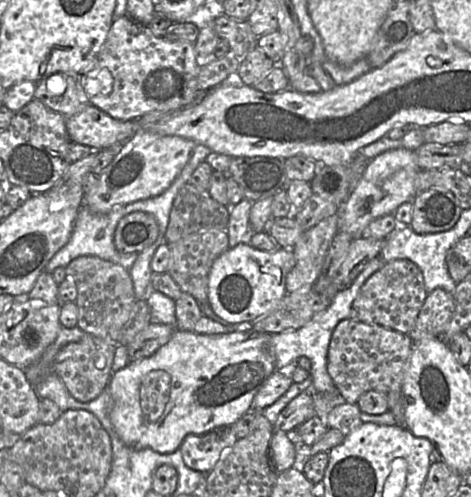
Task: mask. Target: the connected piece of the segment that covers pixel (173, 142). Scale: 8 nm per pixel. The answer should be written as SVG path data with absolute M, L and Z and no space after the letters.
M140 129L115 150L112 162L98 176L98 184L84 194L84 204L94 213L105 214L115 206L160 195L180 174L195 146L194 141L186 138Z

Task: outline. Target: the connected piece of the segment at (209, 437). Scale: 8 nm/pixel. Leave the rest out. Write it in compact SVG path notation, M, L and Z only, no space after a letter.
M221 426L203 434L189 434L180 446L185 465L207 474L238 440L234 426Z

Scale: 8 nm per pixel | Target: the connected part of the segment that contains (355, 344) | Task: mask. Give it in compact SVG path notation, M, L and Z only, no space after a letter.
M344 319L337 324L331 336L327 371L346 403L355 404L363 393L378 391L386 397L388 411L397 420L396 425L404 426L402 381L411 349L412 340L408 334L377 324Z

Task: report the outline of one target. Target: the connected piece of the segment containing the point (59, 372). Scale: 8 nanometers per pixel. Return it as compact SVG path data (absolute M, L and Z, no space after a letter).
M84 332L79 342L69 343L58 352L52 362L52 373L62 380L76 400L82 403L90 402L107 388L113 373L112 364L117 345Z

